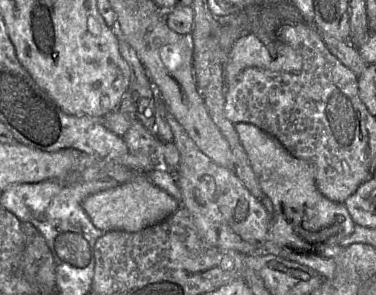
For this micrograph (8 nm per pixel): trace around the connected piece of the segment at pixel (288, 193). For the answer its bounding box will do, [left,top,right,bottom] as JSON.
[234,122,355,251]

